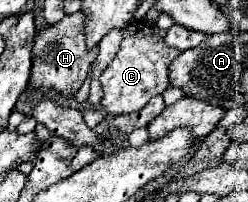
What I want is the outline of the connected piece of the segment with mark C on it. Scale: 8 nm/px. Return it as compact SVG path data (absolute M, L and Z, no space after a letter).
M135 21L125 29L123 43L115 59L107 65L107 69L99 77L99 83L103 89L99 107L105 113L119 117L119 115L139 111L149 103L151 97L161 95L167 89L169 65L181 51L167 47L163 43L163 37L165 37L165 31L161 31L157 25L147 23L147 21Z

